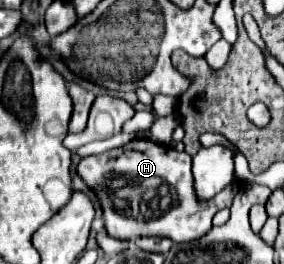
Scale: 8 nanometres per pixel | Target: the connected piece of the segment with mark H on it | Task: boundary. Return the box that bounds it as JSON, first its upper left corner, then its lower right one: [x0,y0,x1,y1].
[78,139,240,243]

